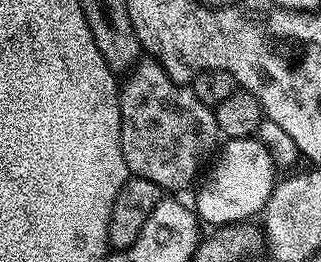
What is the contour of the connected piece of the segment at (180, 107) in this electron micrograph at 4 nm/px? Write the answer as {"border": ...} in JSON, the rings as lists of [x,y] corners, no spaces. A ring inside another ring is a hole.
{"border":[[[150,57],[140,58],[135,66],[126,72],[124,79],[127,80],[124,83],[122,80],[119,87],[119,108],[121,109],[121,137],[119,140],[128,172],[134,178],[153,181],[153,185],[157,185],[160,192],[163,193],[179,193],[175,191],[185,190],[191,182],[194,184],[200,178],[208,162],[207,154],[211,150],[212,154],[220,142],[221,136],[214,110],[206,107],[201,101],[197,101],[190,86],[174,83],[169,73],[165,73],[163,66]]]}

